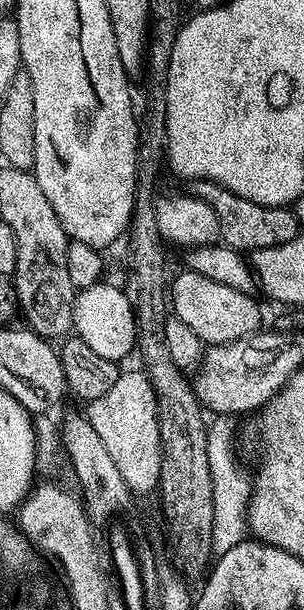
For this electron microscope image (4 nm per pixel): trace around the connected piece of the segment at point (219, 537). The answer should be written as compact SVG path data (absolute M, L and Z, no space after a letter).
M216 413L206 424L206 451L213 486L213 535L210 537L210 545L212 554L217 557L246 540L249 533L247 505L253 492L253 479L250 472L245 472L235 459L233 439L237 421L238 416L234 413Z

